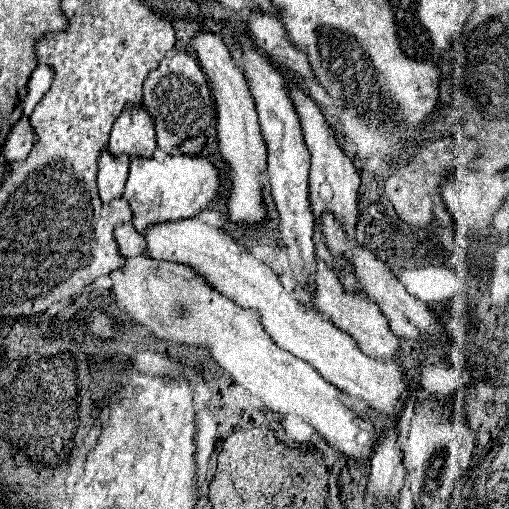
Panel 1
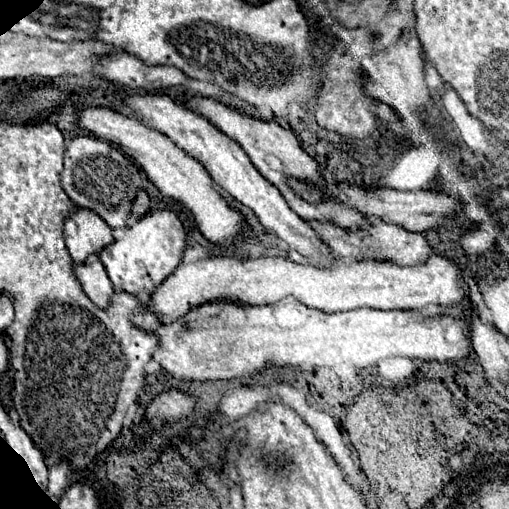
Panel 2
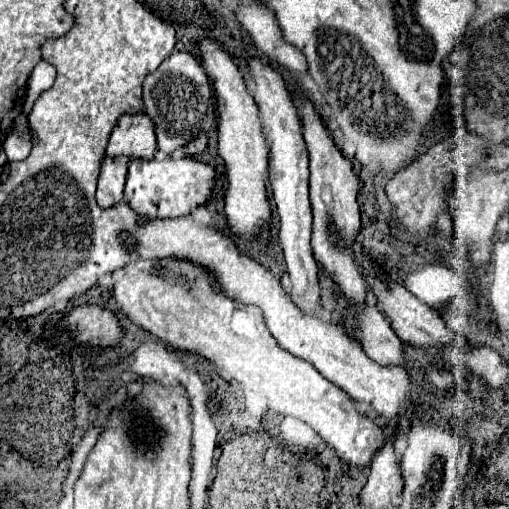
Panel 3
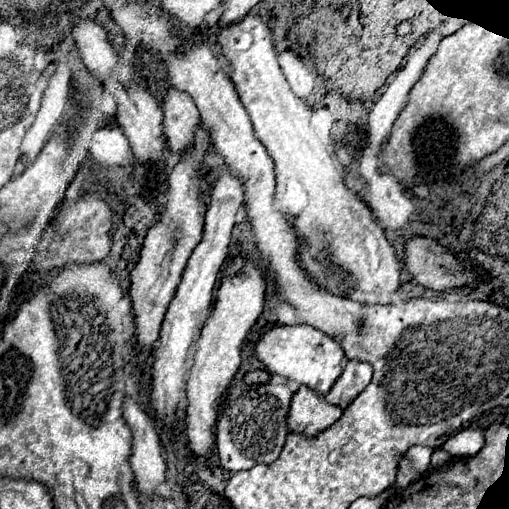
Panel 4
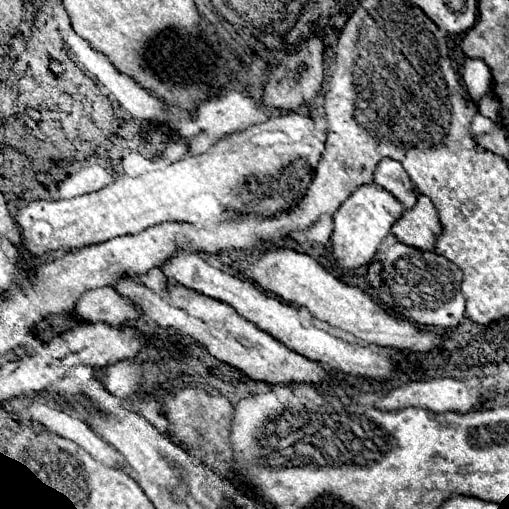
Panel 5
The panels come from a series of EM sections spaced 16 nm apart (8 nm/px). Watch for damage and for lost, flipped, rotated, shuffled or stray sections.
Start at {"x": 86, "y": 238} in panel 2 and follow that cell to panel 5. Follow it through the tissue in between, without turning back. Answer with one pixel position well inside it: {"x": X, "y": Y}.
{"x": 419, "y": 229}

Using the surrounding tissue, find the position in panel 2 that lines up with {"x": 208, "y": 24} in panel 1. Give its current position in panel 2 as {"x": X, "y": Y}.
{"x": 77, "y": 100}

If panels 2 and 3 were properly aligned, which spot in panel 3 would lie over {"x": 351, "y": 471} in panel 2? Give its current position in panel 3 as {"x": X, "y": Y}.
{"x": 199, "y": 485}

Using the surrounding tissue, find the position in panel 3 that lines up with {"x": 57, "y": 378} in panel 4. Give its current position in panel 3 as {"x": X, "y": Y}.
{"x": 375, "y": 55}

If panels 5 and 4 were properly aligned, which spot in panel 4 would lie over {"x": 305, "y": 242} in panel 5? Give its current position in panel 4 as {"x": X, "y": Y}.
{"x": 276, "y": 302}

